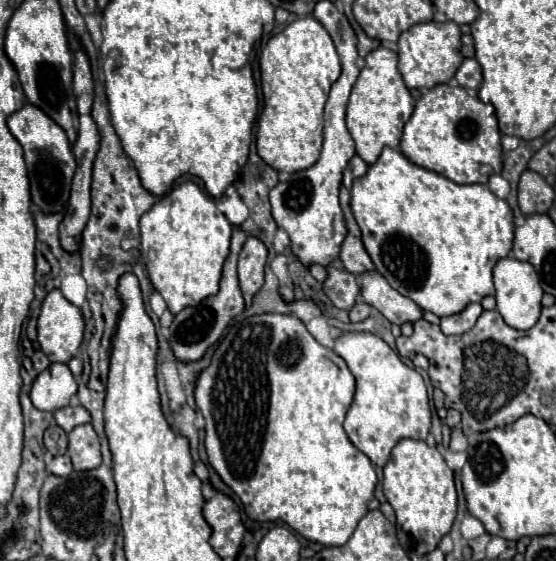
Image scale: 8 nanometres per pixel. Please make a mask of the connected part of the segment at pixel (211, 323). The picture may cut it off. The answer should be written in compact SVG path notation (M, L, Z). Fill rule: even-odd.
M234 226L232 228L232 246L230 246L230 254L224 262L224 270L222 270L222 280L220 280L220 290L214 296L208 296L204 302L200 302L198 306L188 306L184 310L180 310L180 314L174 316L174 322L170 326L170 346L176 354L178 360L190 362L190 360L198 360L202 358L202 354L222 336L224 328L230 324L230 320L244 312L246 304L244 304L244 296L238 284L238 272L236 272L236 260L238 260L238 252L242 250L242 244L246 242L248 234L240 228Z

